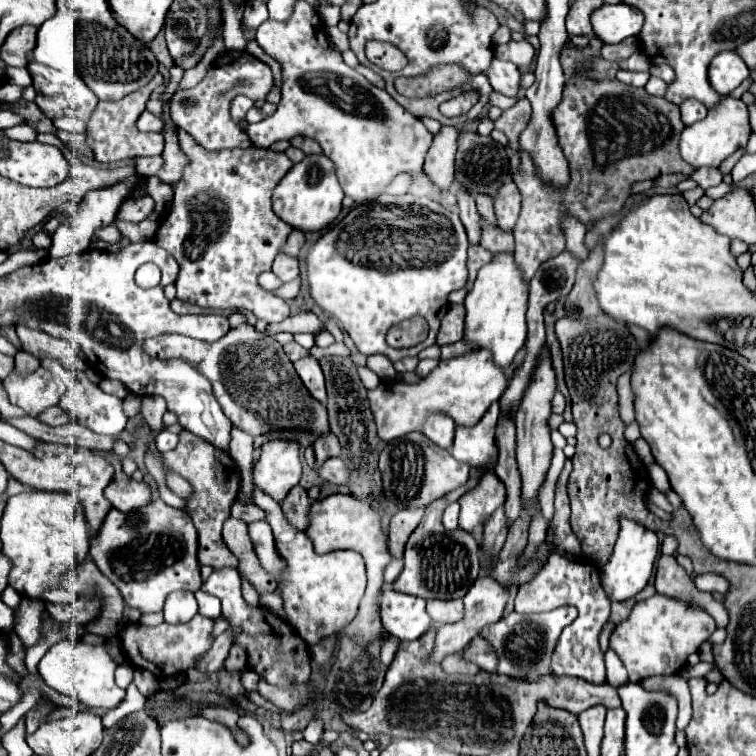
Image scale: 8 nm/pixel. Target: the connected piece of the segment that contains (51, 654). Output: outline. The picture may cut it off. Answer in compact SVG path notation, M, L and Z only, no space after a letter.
M62 640L54 644L38 662L38 672L50 688L54 688L64 696L76 698L80 704L88 708L104 708L104 710L116 708L126 700L126 692L118 688L114 682L114 670L116 664L112 662L104 646L90 646L72 640Z

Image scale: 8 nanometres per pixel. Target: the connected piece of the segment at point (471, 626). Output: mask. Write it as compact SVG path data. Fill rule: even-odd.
M480 574L478 580L476 580L476 584L472 584L472 588L468 590L468 594L464 596L464 606L466 606L466 616L464 616L464 620L456 622L456 624L446 624L446 626L440 626L440 628L438 628L438 636L436 636L432 660L434 660L434 662L440 662L446 654L464 650L476 636L480 636L480 632L482 632L488 624L494 624L494 622L500 620L500 616L502 616L502 612L504 612L504 606L506 606L506 600L508 600L506 588L500 586L494 578L488 578L488 576Z

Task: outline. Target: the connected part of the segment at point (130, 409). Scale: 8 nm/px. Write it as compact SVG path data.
M128 394L128 396L124 398L124 412L132 418L132 416L140 414L140 410L142 410L142 406L140 406L140 398L138 398L136 394Z

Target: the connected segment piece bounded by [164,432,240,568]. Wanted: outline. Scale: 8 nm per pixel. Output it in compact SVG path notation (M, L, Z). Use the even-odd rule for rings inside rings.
M182 432L178 446L172 452L166 452L164 460L174 472L186 478L194 488L194 496L186 504L186 514L192 518L198 530L200 564L210 564L212 568L222 568L222 566L236 568L238 566L236 556L232 556L228 546L222 542L222 524L230 516L230 506L234 504L236 492L240 488L240 470L236 468L234 460L226 452L212 448L212 444L208 444L200 436L194 436L192 432Z

